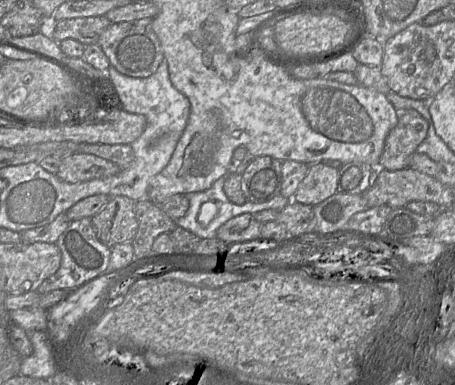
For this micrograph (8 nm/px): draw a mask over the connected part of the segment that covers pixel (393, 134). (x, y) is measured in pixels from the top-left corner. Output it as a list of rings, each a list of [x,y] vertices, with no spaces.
[[[416,110],[398,111],[398,122],[388,133],[378,168],[388,171],[409,166],[411,156],[426,138],[428,123]]]

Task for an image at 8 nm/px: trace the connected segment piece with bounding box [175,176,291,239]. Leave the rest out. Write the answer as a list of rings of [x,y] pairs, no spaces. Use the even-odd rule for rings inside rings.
[[[222,176],[217,179],[207,190],[186,194],[189,200],[189,208],[184,216],[175,219],[178,227],[187,229],[200,239],[212,238],[216,237],[216,232],[221,225],[235,216],[243,213],[254,214],[264,209],[282,210],[291,201],[279,194],[265,202],[255,203],[246,201],[244,204],[234,204],[228,199],[223,189],[226,177]]]

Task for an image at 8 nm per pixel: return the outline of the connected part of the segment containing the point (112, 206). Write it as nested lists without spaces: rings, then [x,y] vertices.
[[[126,196],[110,197],[109,202],[92,218],[92,226],[97,238],[106,246],[131,242],[138,229],[138,221],[135,214],[135,201]]]

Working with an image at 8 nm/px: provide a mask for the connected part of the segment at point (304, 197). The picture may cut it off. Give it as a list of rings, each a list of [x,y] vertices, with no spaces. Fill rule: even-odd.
[[[327,163],[310,164],[307,175],[300,182],[292,200],[315,206],[337,193],[340,167]]]

